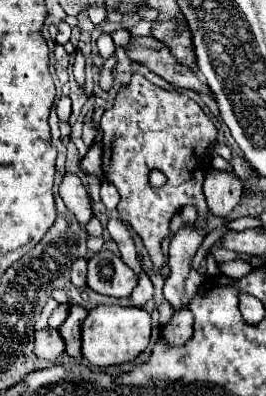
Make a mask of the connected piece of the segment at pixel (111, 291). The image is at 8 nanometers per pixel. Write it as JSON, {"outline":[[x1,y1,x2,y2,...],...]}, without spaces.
{"outline":[[99,251,89,259,87,285,93,291,123,299,133,293,137,283,139,275,121,261,119,253]]}

